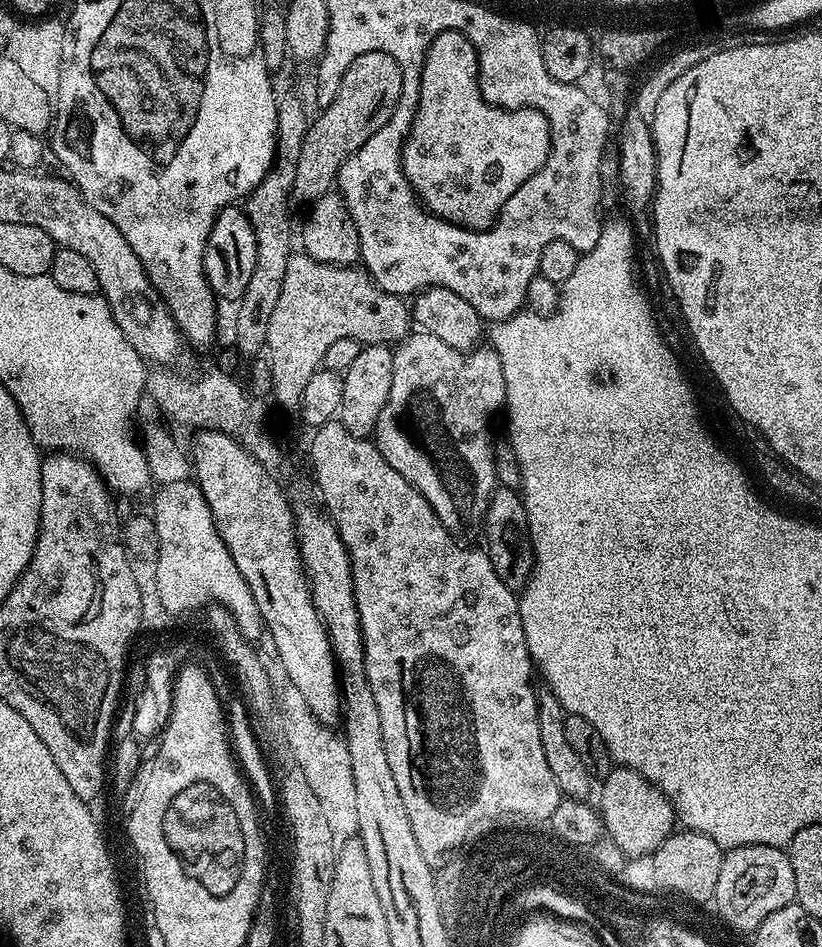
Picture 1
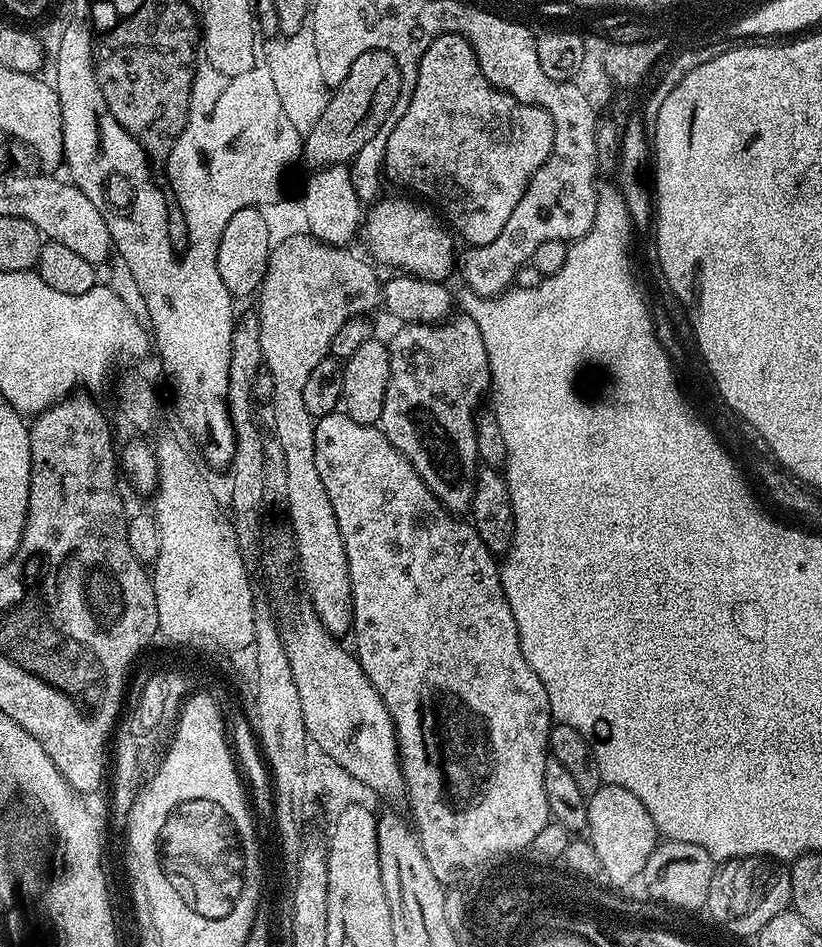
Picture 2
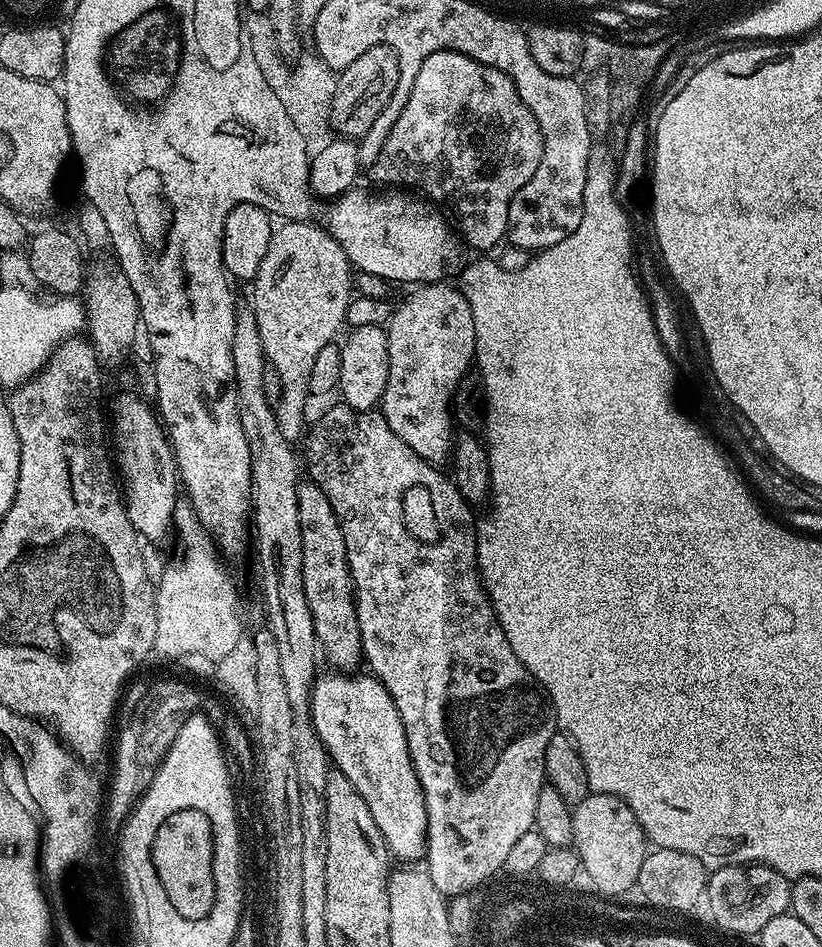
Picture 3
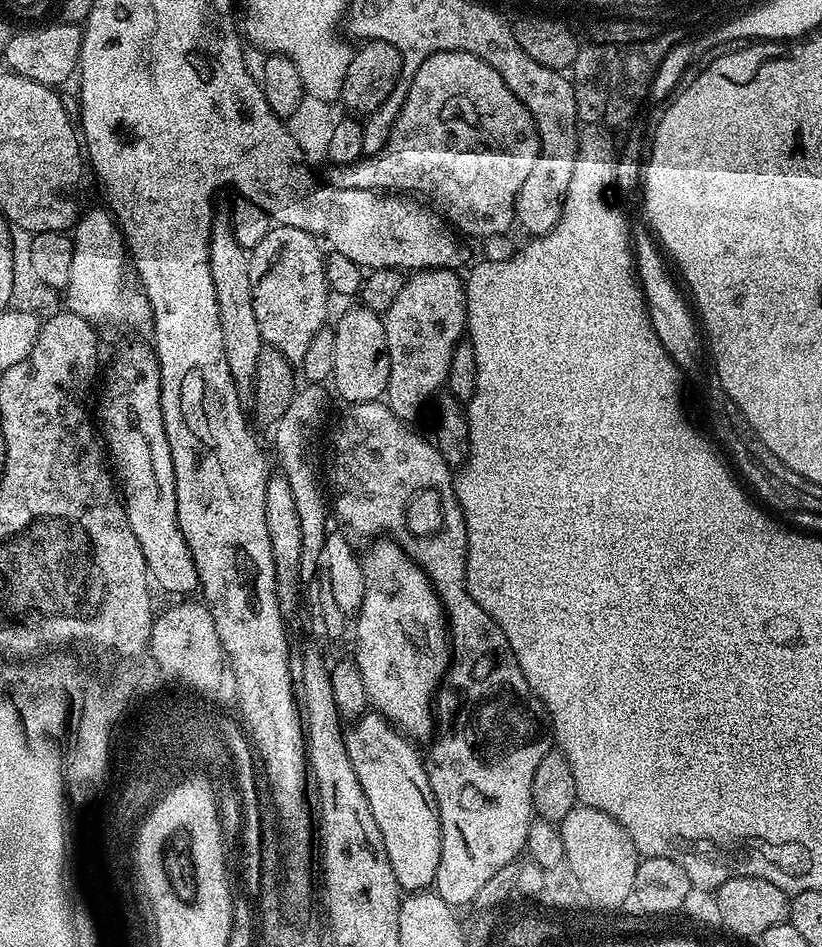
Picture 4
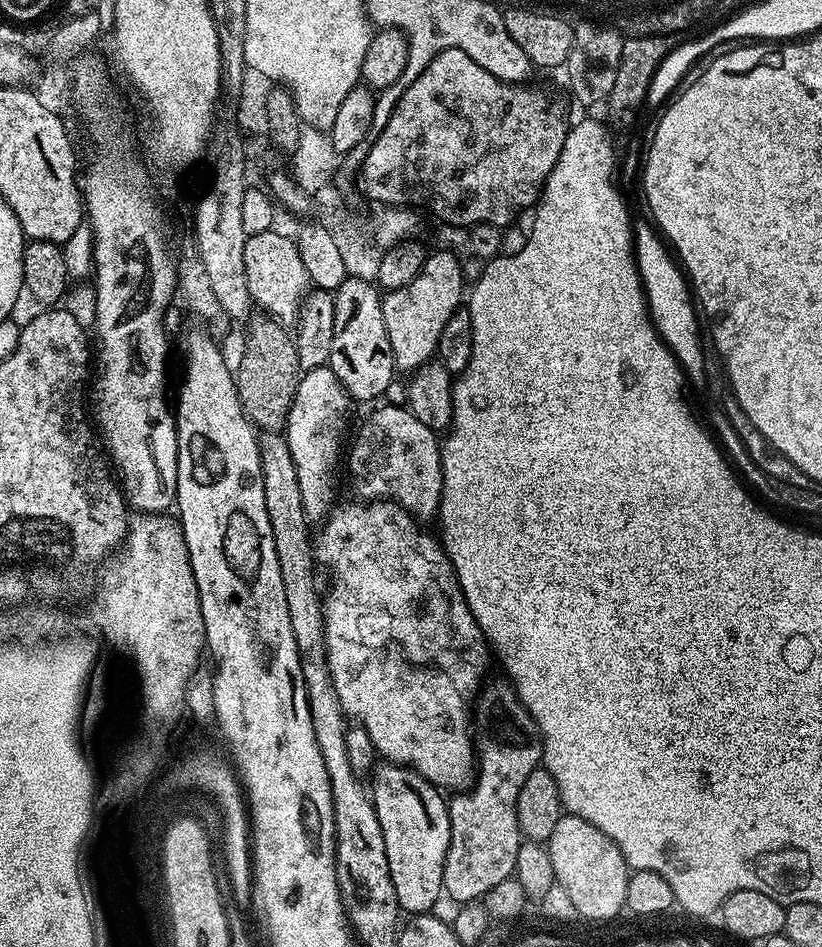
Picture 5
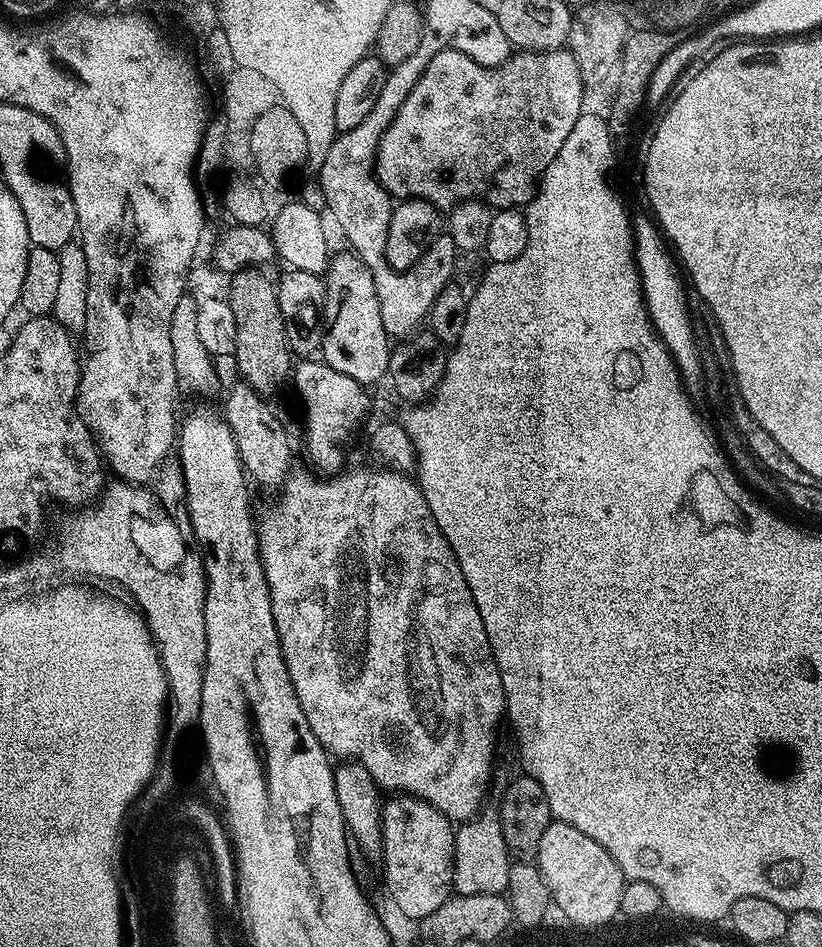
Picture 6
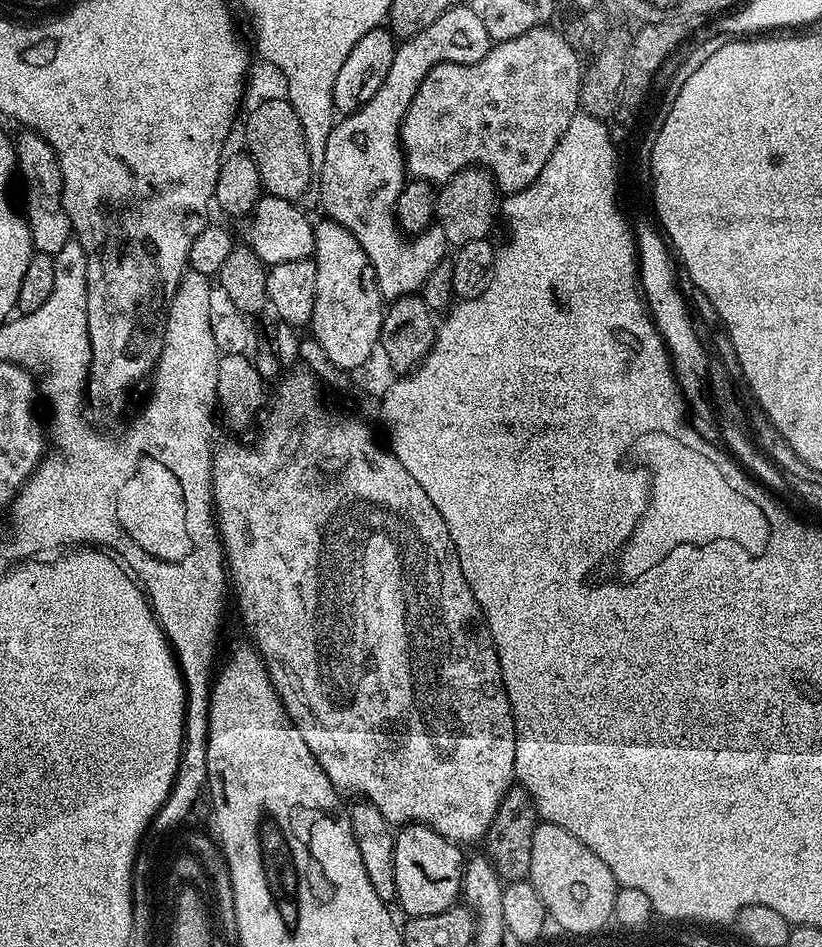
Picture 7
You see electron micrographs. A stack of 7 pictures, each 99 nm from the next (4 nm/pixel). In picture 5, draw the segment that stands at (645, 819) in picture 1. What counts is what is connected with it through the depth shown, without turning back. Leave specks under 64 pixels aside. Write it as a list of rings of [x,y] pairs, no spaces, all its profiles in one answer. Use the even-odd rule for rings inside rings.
[[[571,814],[561,815],[554,834],[546,841],[550,854],[550,866],[554,866],[556,884],[572,892],[572,900],[580,904],[583,914],[587,916],[608,916],[614,912],[618,916],[625,911],[626,886],[630,869],[624,861],[622,850],[598,826],[586,822]]]

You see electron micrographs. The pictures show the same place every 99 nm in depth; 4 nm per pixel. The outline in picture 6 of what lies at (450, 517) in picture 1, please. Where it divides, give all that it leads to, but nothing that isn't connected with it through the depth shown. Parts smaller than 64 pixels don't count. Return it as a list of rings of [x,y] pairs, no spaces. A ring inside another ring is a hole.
[[[336,208],[334,213],[343,228],[343,237],[349,240],[349,247],[367,265],[374,278],[374,290],[378,294],[378,314],[382,314],[382,326],[386,326],[389,337],[408,338],[427,321],[428,313],[448,284],[453,283],[458,251],[454,238],[441,234],[410,266],[410,270],[399,272],[386,262],[386,230],[390,230],[393,208]]]

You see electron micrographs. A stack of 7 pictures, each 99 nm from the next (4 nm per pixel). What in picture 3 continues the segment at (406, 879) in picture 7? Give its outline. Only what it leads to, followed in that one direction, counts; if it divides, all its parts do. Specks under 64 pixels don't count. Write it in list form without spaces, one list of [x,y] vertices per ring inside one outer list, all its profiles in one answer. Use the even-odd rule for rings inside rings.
[[[328,670],[325,676],[317,675],[312,683],[310,698],[312,725],[329,761],[344,772],[346,778],[350,778],[350,786],[354,786],[354,790],[362,794],[362,802],[370,806],[370,814],[374,814],[374,822],[378,822],[378,830],[382,830],[382,838],[388,843],[389,853],[395,859],[397,856],[400,862],[423,861],[428,850],[426,804],[422,786],[412,765],[410,750],[406,746],[402,718],[383,682],[371,674],[356,675],[360,674],[341,674],[336,670]]]

